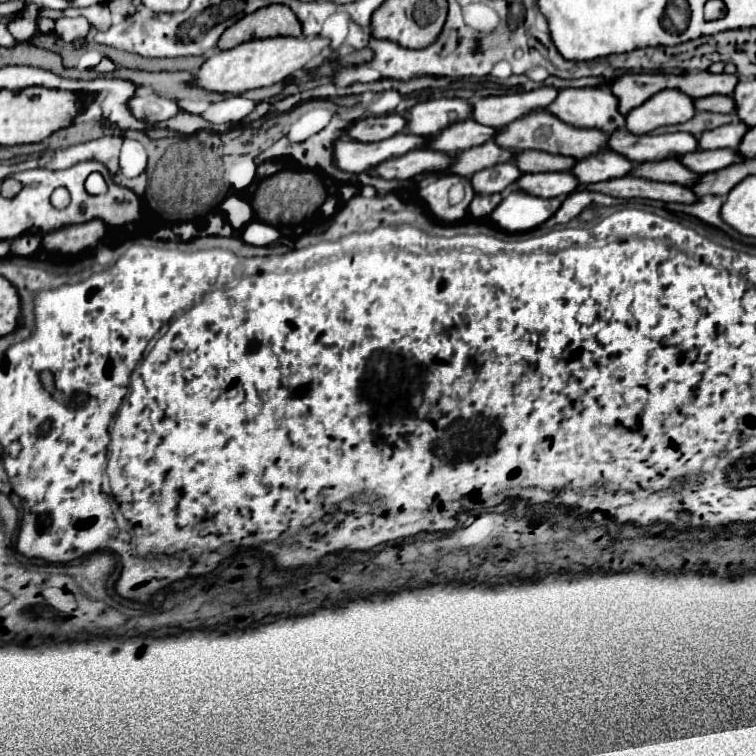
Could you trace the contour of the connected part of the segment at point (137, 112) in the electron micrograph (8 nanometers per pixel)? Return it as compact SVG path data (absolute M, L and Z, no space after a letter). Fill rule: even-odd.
M143 92L131 100L131 110L135 118L141 118L149 124L157 124L175 116L181 110L181 106L175 100L159 96L157 92Z

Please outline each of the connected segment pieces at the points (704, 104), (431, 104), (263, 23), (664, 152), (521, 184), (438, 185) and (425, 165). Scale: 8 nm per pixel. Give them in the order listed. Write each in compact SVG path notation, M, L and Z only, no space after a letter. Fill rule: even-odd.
M705 96L705 98L697 98L693 100L697 110L709 110L709 112L723 112L723 114L733 114L735 110L735 102L731 96Z
M439 98L415 104L407 114L407 134L433 136L453 122L471 118L471 106L461 98Z
M271 4L265 6L233 26L229 26L223 36L219 38L219 48L229 50L235 48L241 42L253 40L253 38L273 38L273 36L301 36L303 26L299 18L293 14L291 8L283 4Z
M623 128L609 134L607 148L611 148L613 152L619 152L621 156L627 156L627 160L631 160L631 162L665 160L665 158L675 158L681 154L699 150L697 138L687 132L637 136Z
M527 172L515 182L521 192L541 198L569 196L575 190L575 176L571 172Z
M441 174L439 178L431 180L429 184L425 184L419 190L419 198L427 204L429 212L445 224L455 224L455 222L463 220L473 196L475 196L475 192L473 192L469 180L455 176L455 174ZM457 182L461 182L465 186L465 198L459 204L451 204L449 202L449 188Z
M417 148L403 156L395 156L391 160L385 160L383 164L377 164L371 172L385 180L407 180L413 176L419 176L423 172L443 172L451 164L451 156L445 152L425 150Z

